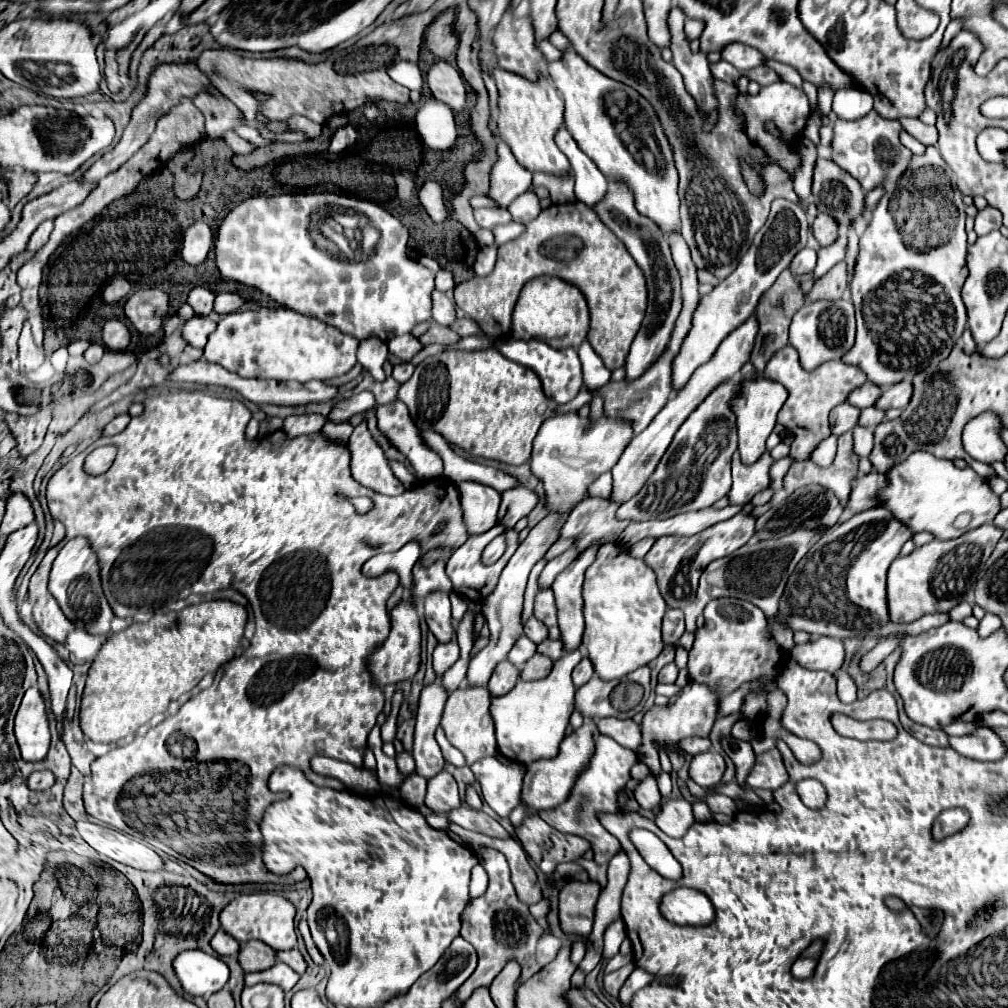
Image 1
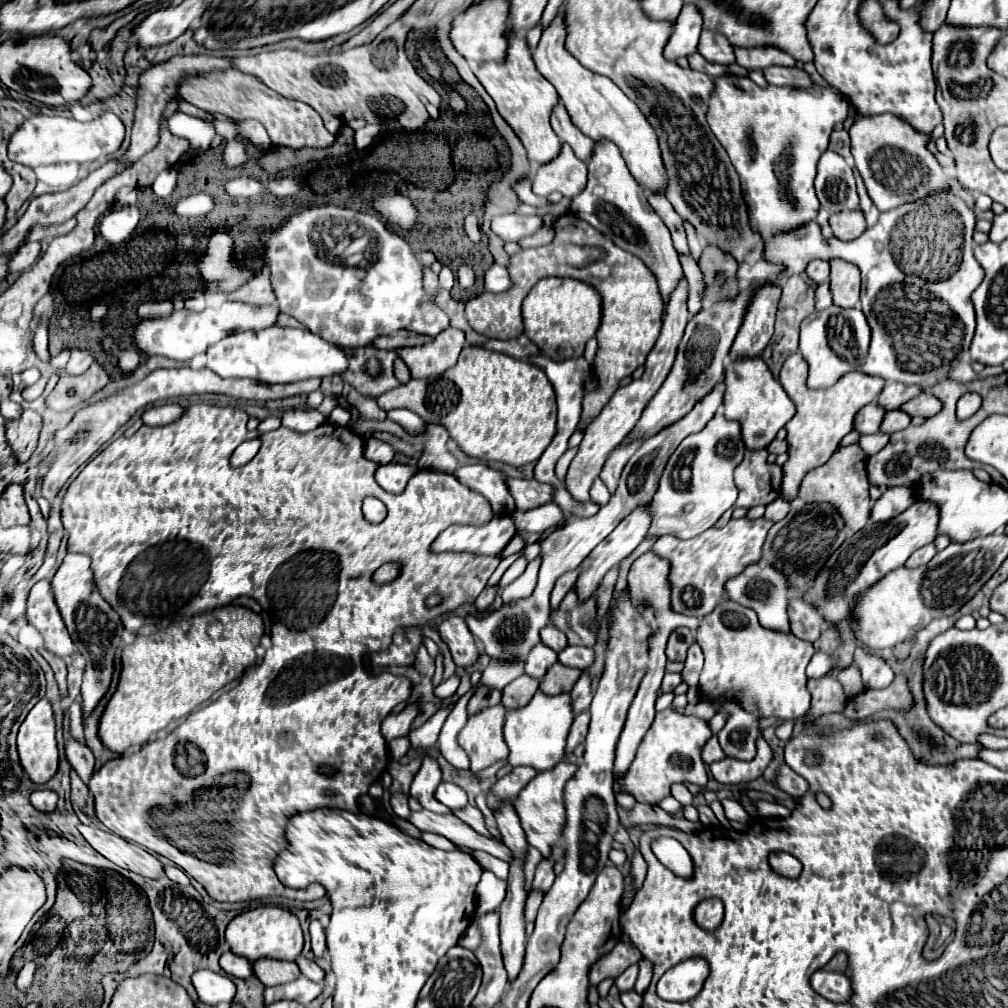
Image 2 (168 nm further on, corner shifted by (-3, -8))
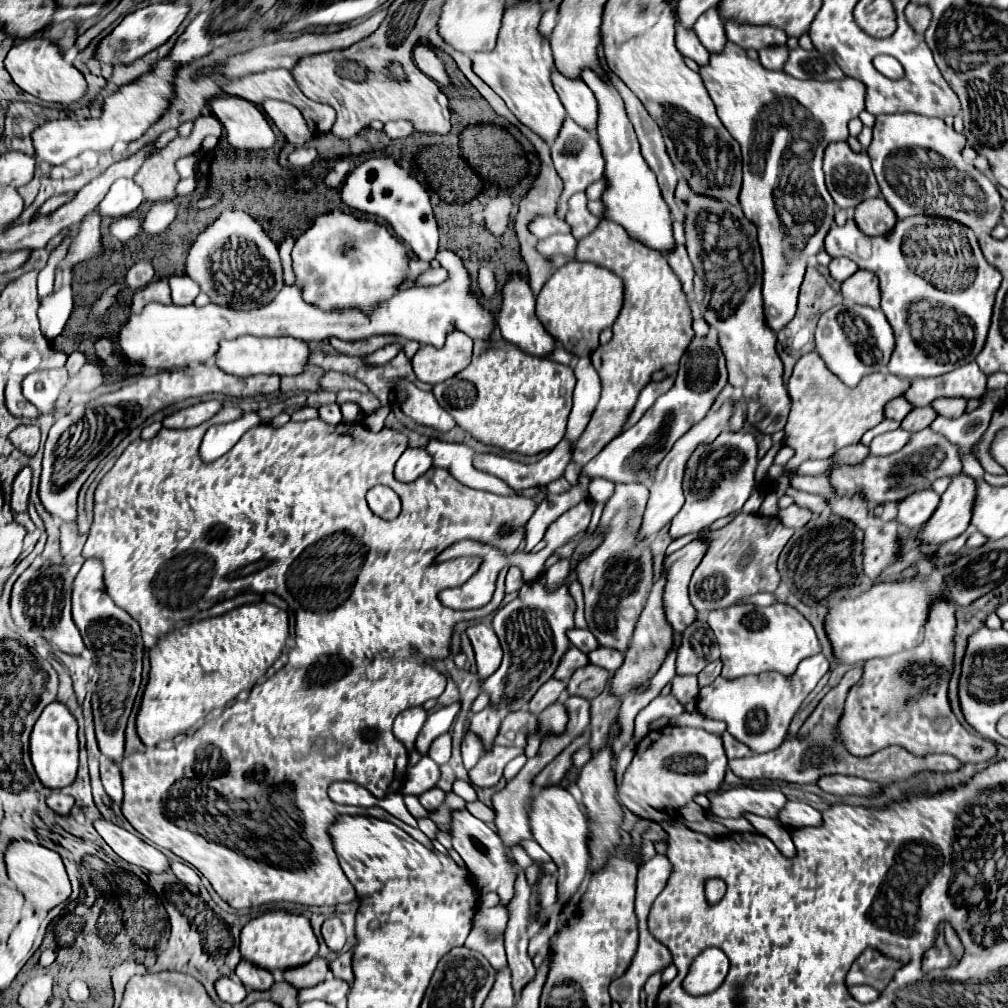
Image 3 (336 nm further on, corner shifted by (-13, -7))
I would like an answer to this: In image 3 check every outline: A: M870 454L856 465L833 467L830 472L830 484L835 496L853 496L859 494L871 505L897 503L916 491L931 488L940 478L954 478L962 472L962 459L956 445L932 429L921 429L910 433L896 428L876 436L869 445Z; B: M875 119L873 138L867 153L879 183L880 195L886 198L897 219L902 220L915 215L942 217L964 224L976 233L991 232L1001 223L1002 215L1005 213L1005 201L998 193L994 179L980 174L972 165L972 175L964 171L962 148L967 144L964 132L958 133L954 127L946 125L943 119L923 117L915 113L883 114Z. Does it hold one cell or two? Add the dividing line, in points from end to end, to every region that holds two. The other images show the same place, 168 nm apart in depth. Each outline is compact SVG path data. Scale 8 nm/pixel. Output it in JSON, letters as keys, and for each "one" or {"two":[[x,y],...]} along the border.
{"A":{"two":[[911,434],[908,442],[895,452],[885,455],[870,454]]},"B":"one"}

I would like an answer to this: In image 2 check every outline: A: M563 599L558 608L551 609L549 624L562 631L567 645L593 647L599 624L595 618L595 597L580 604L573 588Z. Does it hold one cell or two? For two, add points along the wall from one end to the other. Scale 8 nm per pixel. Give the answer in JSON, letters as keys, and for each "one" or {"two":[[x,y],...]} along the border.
{"A":"one"}

